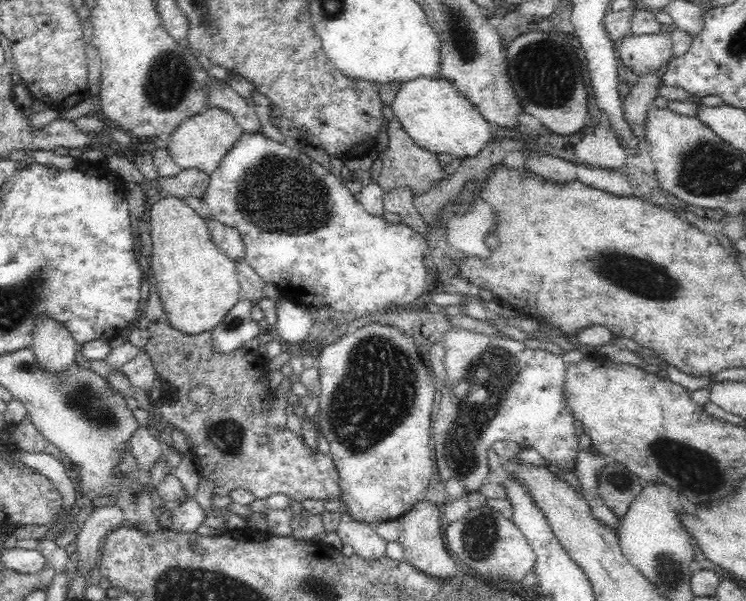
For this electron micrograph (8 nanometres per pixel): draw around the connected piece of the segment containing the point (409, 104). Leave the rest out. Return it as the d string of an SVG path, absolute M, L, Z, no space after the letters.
M439 77L435 80L418 78L402 83L391 108L408 137L420 148L428 149L434 155L448 154L454 158L455 165L460 161L476 156L491 142L489 124L473 105L457 91L454 84Z

